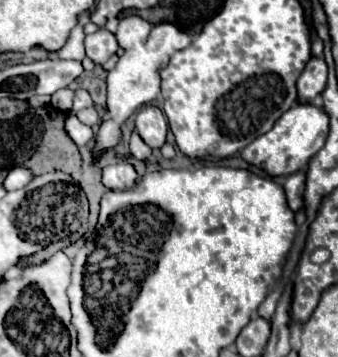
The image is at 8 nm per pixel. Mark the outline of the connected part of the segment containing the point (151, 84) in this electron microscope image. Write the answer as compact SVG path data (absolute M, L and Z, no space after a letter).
M163 21L163 23L153 25L151 35L145 45L141 45L137 49L127 49L119 57L117 65L107 75L107 113L101 123L99 133L95 137L99 149L105 151L105 149L113 149L117 145L119 135L121 135L119 127L123 125L123 121L127 117L131 117L141 105L151 103L159 95L159 83L161 83L159 71L169 63L171 55L177 49L183 49L189 43L191 43L191 35L187 31L183 31L179 25L175 25L171 21Z

